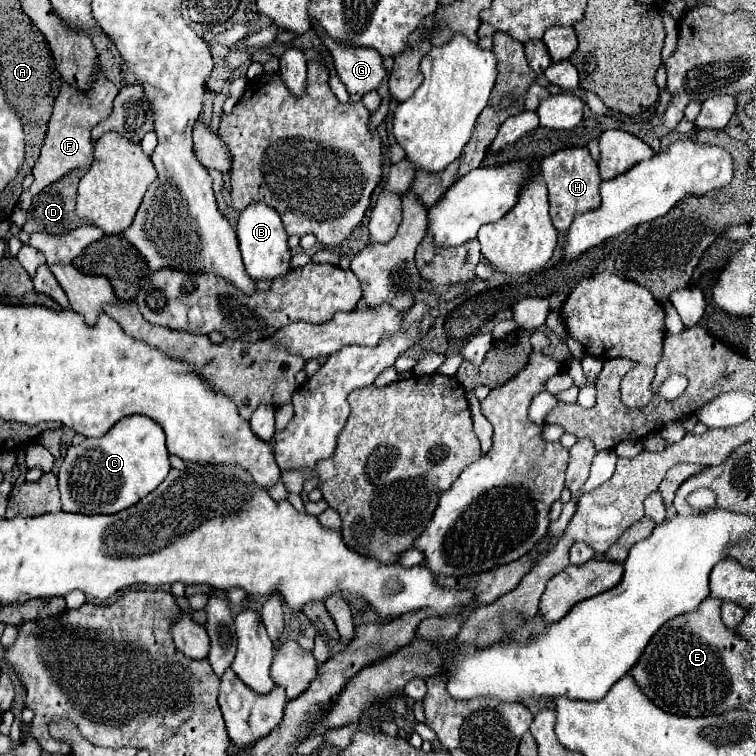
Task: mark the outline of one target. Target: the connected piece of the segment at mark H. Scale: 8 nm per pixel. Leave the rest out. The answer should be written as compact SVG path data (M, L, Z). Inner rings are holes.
M572 147L552 153L542 161L542 175L548 187L548 201L550 201L550 217L558 231L566 231L576 213L584 213L596 209L600 205L598 187L602 183L598 165L590 157L588 147Z

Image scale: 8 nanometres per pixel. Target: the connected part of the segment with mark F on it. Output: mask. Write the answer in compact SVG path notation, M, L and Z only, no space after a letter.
M100 67L94 71L92 83L84 91L76 89L68 83L60 85L60 93L56 97L52 117L48 121L48 131L46 131L46 139L44 139L44 145L42 145L42 153L40 153L40 159L38 159L34 171L32 171L34 183L20 197L22 211L28 211L32 197L38 195L52 181L58 181L62 175L70 173L76 167L84 167L84 165L92 163L90 131L92 131L94 125L98 125L100 121L104 121L112 113L112 101L114 101L116 93L118 93L118 87L106 77L106 73Z

